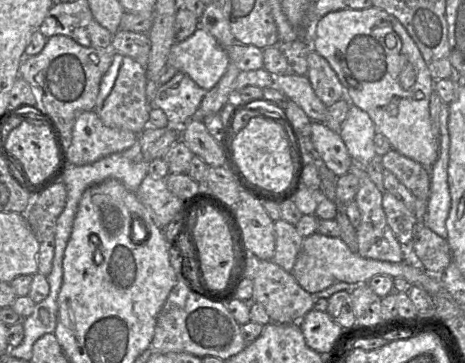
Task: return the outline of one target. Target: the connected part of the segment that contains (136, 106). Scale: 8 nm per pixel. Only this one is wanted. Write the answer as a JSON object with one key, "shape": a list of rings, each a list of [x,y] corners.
{"shape":[[[113,53],[113,62],[101,80],[94,109],[102,122],[108,127],[127,129],[136,134],[149,127],[152,105],[146,94],[147,82],[145,67],[129,56]]]}

